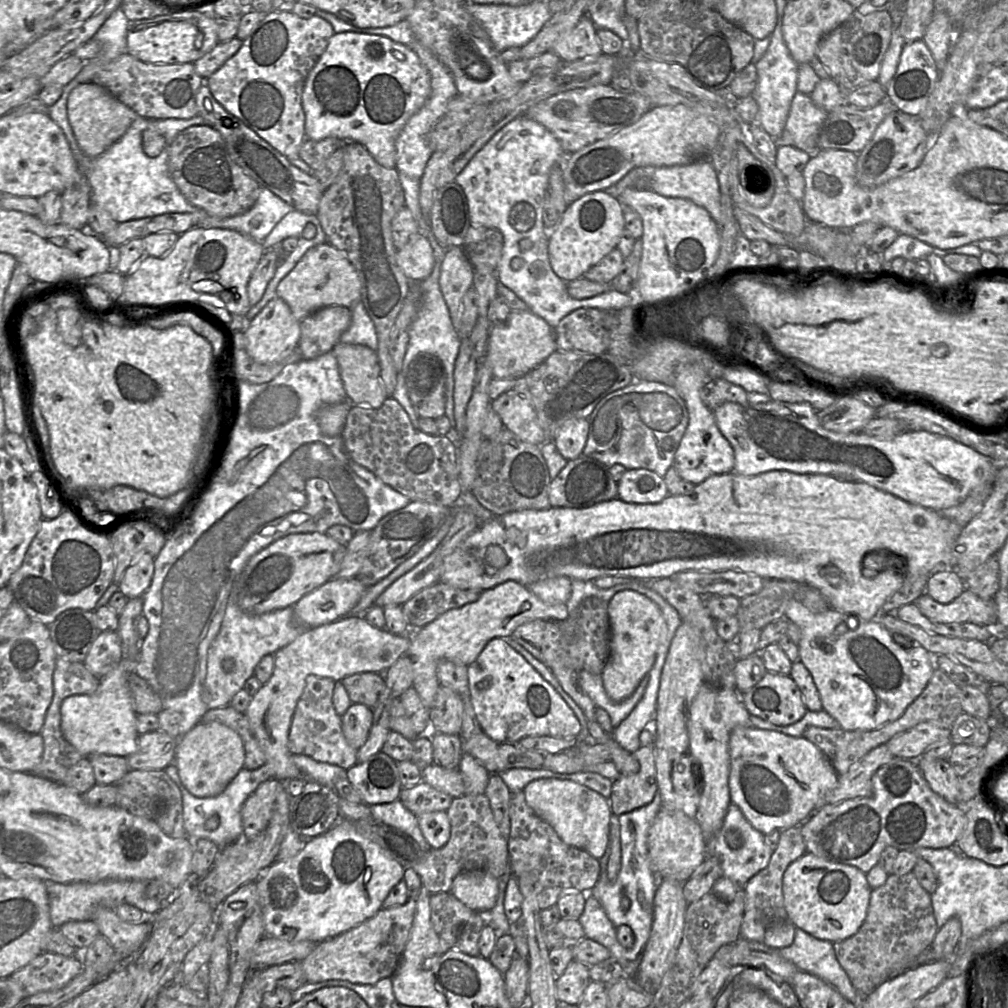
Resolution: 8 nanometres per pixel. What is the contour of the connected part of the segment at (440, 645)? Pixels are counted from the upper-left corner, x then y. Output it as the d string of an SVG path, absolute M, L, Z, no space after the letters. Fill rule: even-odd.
M508 580L482 591L479 598L460 608L451 609L421 628L410 628L409 648L406 656L413 668L413 684L422 703L431 709L440 686L436 670L441 660L469 665L493 638L509 638L514 630L532 620L563 621L569 616L566 603L548 604L530 589L516 581Z

